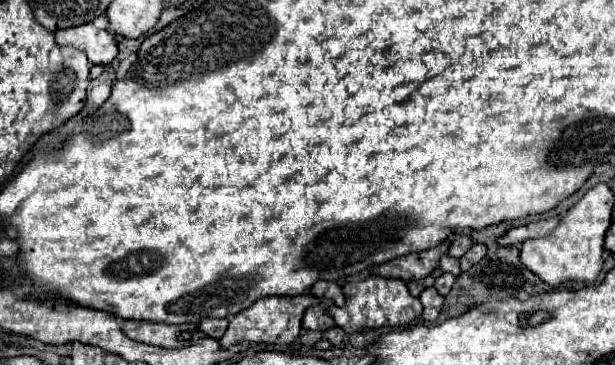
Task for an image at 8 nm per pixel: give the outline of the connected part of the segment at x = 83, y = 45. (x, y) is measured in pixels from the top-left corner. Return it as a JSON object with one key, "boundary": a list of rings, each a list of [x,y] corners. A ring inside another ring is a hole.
{"boundary":[[[99,17],[83,27],[55,31],[57,45],[73,45],[87,53],[93,65],[109,65],[117,57],[115,37],[107,31],[107,19]]]}

